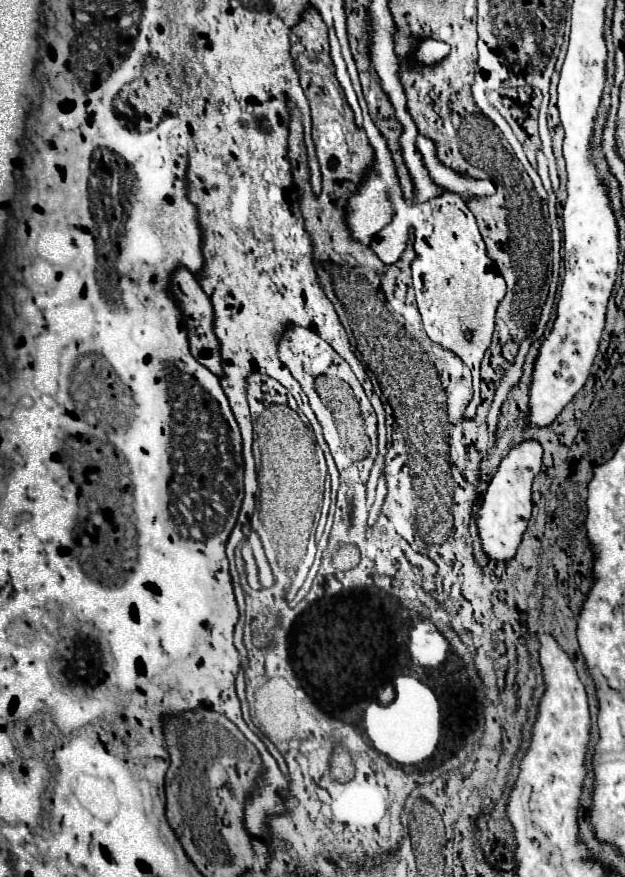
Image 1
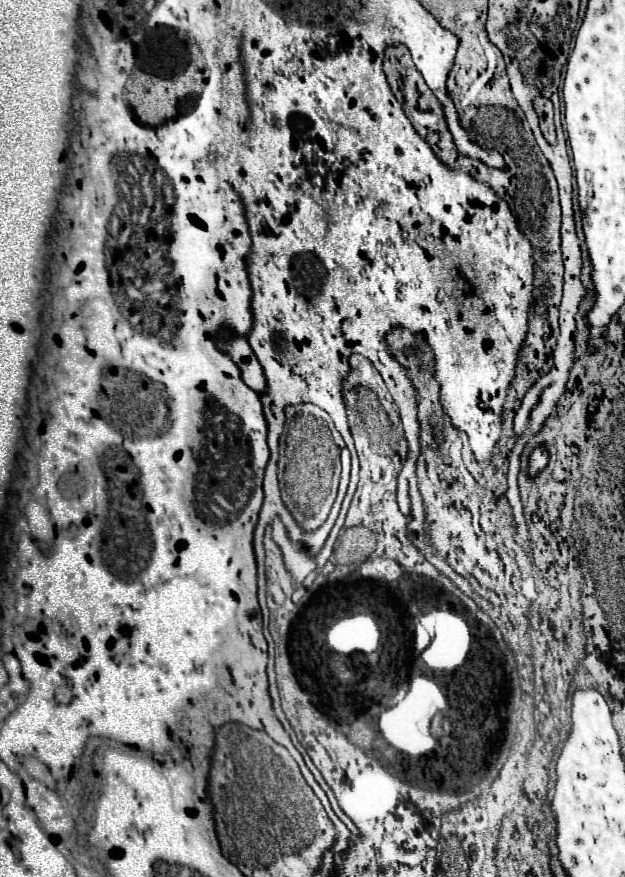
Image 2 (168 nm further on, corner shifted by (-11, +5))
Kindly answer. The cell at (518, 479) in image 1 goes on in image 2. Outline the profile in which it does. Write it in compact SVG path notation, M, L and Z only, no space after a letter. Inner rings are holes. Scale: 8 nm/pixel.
M538 446L530 458L530 474L540 472L546 464L548 464L548 450L544 446Z

